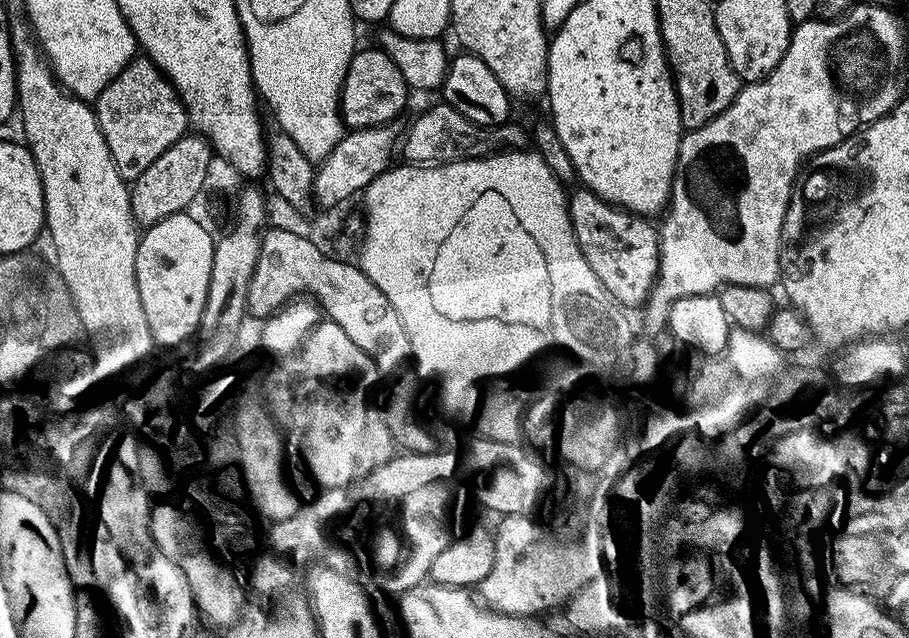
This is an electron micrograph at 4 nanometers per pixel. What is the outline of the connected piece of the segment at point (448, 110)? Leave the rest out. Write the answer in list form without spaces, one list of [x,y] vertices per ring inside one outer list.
[[[437,102],[433,108],[428,108],[412,125],[408,128],[408,133],[402,136],[402,156],[405,161],[411,162],[416,166],[428,166],[431,164],[449,164],[459,160],[477,160],[479,156],[494,156],[498,152],[505,150],[524,150],[529,147],[530,136],[527,131],[523,132],[518,125],[513,122],[503,124],[475,124],[470,122],[454,106],[443,102]]]

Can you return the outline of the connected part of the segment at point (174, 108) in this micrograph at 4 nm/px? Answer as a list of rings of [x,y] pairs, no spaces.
[[[133,58],[123,70],[102,90],[102,94],[94,101],[94,111],[98,118],[98,126],[102,130],[102,138],[106,138],[106,146],[110,146],[110,154],[114,158],[114,166],[126,181],[134,181],[155,162],[162,154],[162,150],[170,150],[174,142],[189,131],[188,115],[180,95],[172,89],[172,84],[165,78],[163,72],[153,60],[147,58]]]

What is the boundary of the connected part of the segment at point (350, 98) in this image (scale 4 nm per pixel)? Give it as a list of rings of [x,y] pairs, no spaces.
[[[376,46],[361,47],[352,57],[344,84],[340,88],[340,119],[349,129],[391,124],[397,119],[395,116],[403,110],[408,95],[408,83],[402,78],[398,66],[390,62],[388,55]]]

